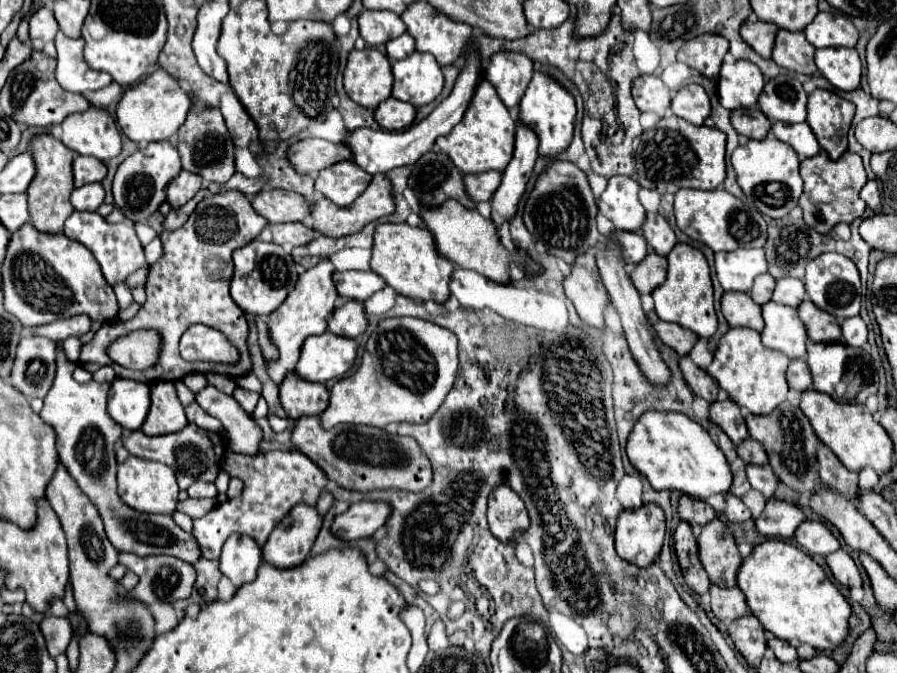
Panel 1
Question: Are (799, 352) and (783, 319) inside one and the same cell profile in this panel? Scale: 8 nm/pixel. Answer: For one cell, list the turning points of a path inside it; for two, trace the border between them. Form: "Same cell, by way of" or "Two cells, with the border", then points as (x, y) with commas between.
Same cell, by way of (797, 336)

